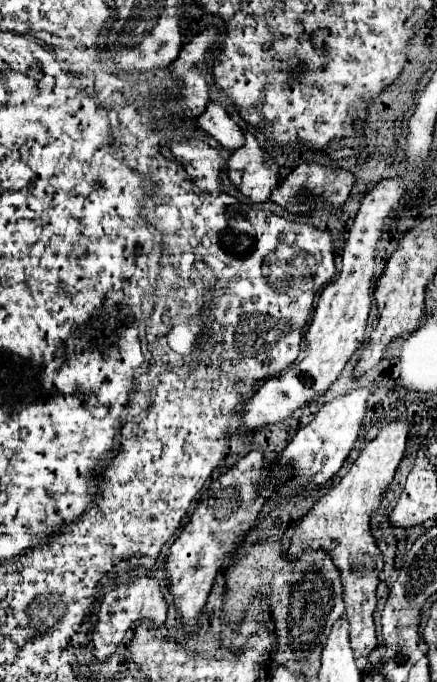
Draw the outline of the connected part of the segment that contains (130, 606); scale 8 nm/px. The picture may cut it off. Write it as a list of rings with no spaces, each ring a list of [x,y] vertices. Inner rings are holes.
[[[144,575],[136,581],[130,583],[122,583],[116,589],[112,589],[110,593],[104,595],[102,601],[102,609],[100,609],[100,617],[98,617],[98,625],[94,629],[92,635],[92,643],[94,643],[94,655],[98,661],[106,661],[110,653],[116,651],[118,643],[122,641],[124,633],[130,629],[132,623],[136,621],[152,621],[156,627],[160,627],[166,621],[166,611],[168,611],[168,603],[164,599],[162,593],[162,585],[156,577],[152,575]]]

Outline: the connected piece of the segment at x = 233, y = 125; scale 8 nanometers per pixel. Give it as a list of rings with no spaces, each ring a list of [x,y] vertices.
[[[208,103],[206,111],[198,117],[198,127],[202,127],[206,133],[210,133],[222,147],[234,151],[242,147],[244,133],[238,127],[236,121],[228,115],[228,111],[222,105]]]

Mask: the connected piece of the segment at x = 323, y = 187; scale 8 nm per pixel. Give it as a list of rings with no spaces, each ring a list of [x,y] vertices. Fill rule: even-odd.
[[[306,163],[298,165],[276,189],[270,201],[282,205],[284,209],[292,213],[308,213],[306,205],[300,205],[296,195],[302,189],[308,189],[310,193],[322,197],[326,205],[342,205],[352,187],[356,183],[356,177],[352,171],[342,169],[342,167],[332,167],[332,165],[320,165],[320,163]]]

